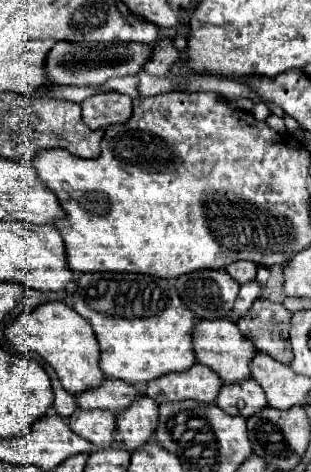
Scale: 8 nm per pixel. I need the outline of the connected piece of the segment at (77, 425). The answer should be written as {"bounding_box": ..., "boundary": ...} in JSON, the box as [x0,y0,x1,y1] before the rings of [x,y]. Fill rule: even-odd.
{"bounding_box":[70,408,116,448],"boundary":[[[78,408],[70,418],[70,428],[98,448],[108,448],[114,442],[116,412],[110,410],[82,410]]]}

